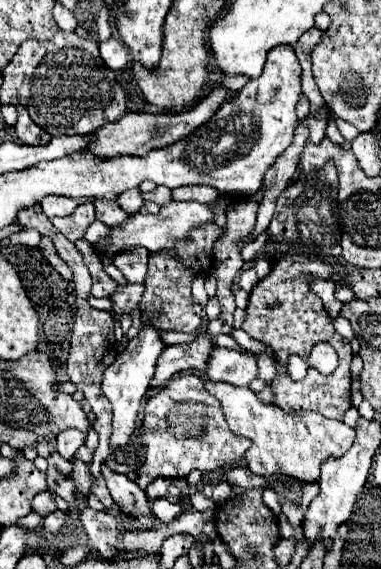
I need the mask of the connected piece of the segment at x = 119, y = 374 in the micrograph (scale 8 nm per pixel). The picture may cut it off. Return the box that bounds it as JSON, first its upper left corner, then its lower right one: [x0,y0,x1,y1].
[103,324,165,454]

